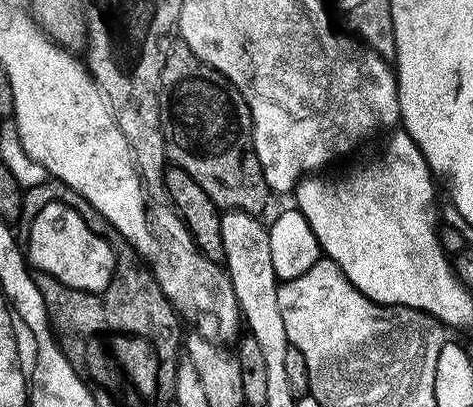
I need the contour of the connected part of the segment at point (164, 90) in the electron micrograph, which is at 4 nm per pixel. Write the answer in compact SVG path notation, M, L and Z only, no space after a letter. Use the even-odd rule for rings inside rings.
M172 44L167 52L165 67L161 71L159 84L159 114L163 128L163 142L167 148L167 159L170 164L181 167L205 187L209 199L223 211L238 211L252 215L262 214L267 200L273 197L265 183L265 175L261 171L261 163L255 150L255 131L251 128L251 112L245 99L213 67L206 65L188 45Z

